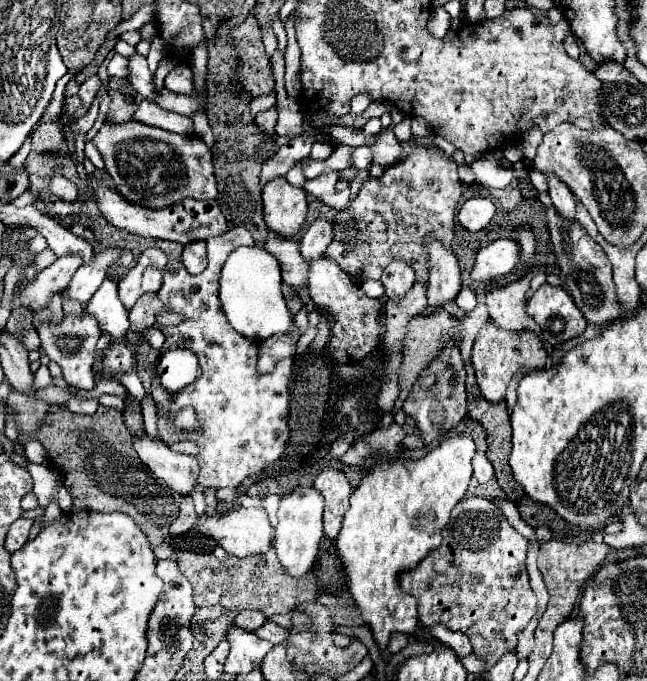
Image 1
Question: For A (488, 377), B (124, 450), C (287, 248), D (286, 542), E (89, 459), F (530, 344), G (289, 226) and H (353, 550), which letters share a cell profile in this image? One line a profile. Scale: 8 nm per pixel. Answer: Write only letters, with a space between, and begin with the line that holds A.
A F
B E
C
D
G
H

